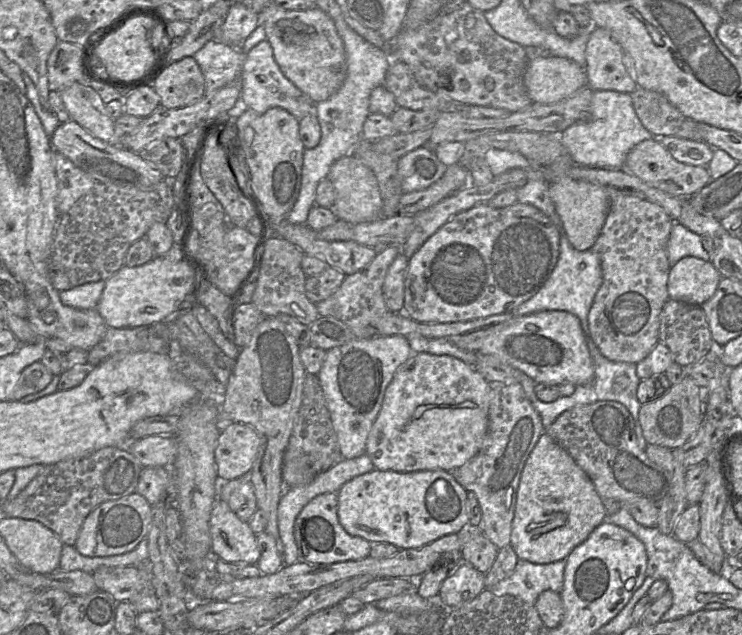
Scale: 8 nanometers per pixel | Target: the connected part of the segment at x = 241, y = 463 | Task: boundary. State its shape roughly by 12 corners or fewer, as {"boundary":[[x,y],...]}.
{"boundary":[[226,422],[215,449],[220,483],[248,476],[261,445]]}

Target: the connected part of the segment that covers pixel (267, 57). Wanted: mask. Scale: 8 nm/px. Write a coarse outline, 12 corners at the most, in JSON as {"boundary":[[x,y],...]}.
{"boundary":[[261,41],[244,55],[241,108],[280,107],[299,121],[317,103]]}

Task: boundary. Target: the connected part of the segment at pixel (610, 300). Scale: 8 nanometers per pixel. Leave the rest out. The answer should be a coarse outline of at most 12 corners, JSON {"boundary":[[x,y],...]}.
{"boundary":[[609,195],[588,314],[601,354],[637,364],[670,299],[673,223]]}

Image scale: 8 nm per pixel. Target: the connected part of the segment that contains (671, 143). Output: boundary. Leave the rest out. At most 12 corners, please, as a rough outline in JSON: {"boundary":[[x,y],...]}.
{"boundary":[[655,137],[679,162],[707,166],[714,149],[704,141]]}

